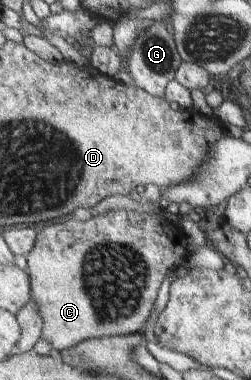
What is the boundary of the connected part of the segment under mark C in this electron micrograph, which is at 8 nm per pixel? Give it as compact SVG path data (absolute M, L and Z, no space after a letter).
M155 209L147 212L113 210L93 216L89 221L81 221L74 216L64 223L44 227L26 260L32 294L44 319L43 338L52 344L52 353L57 354L94 337L141 332L154 310L158 288L166 280L168 272L187 262L190 256L188 245L179 223L166 220Z

